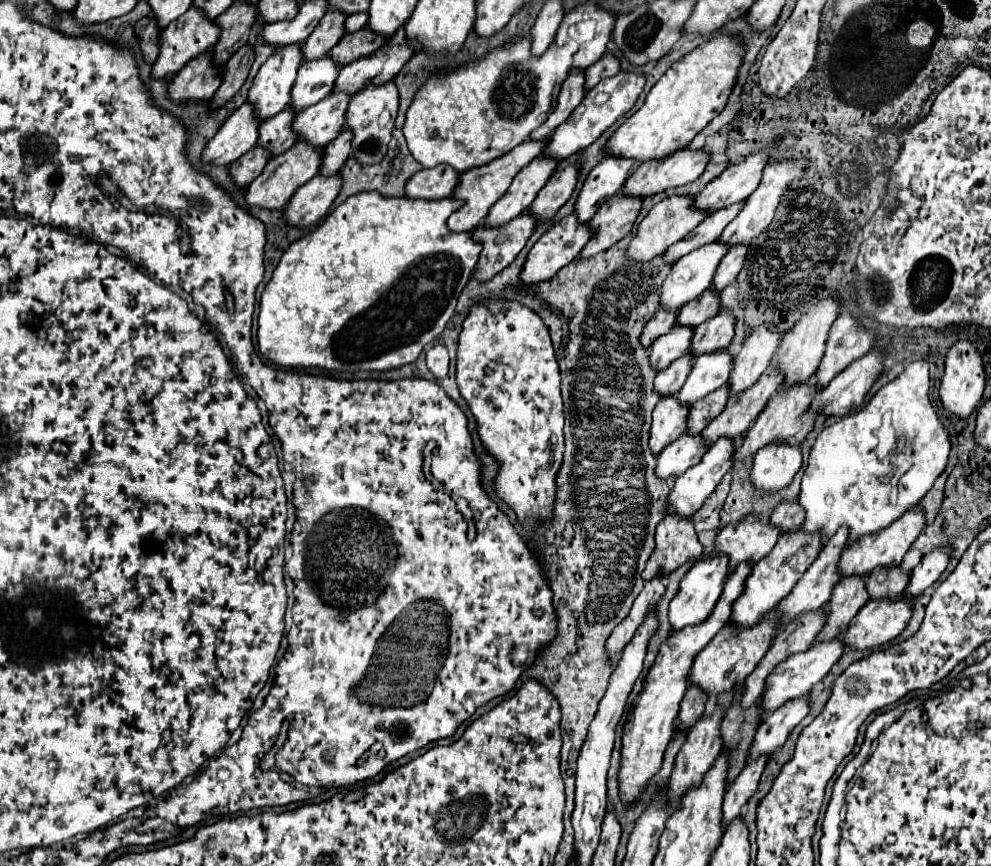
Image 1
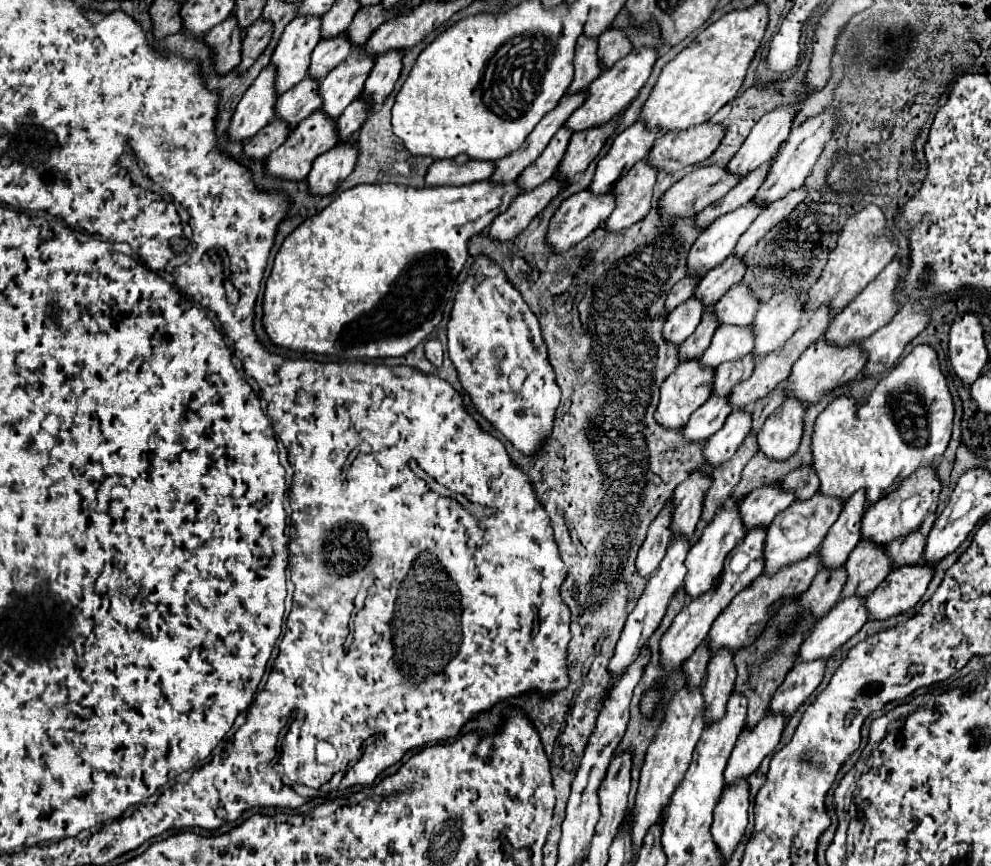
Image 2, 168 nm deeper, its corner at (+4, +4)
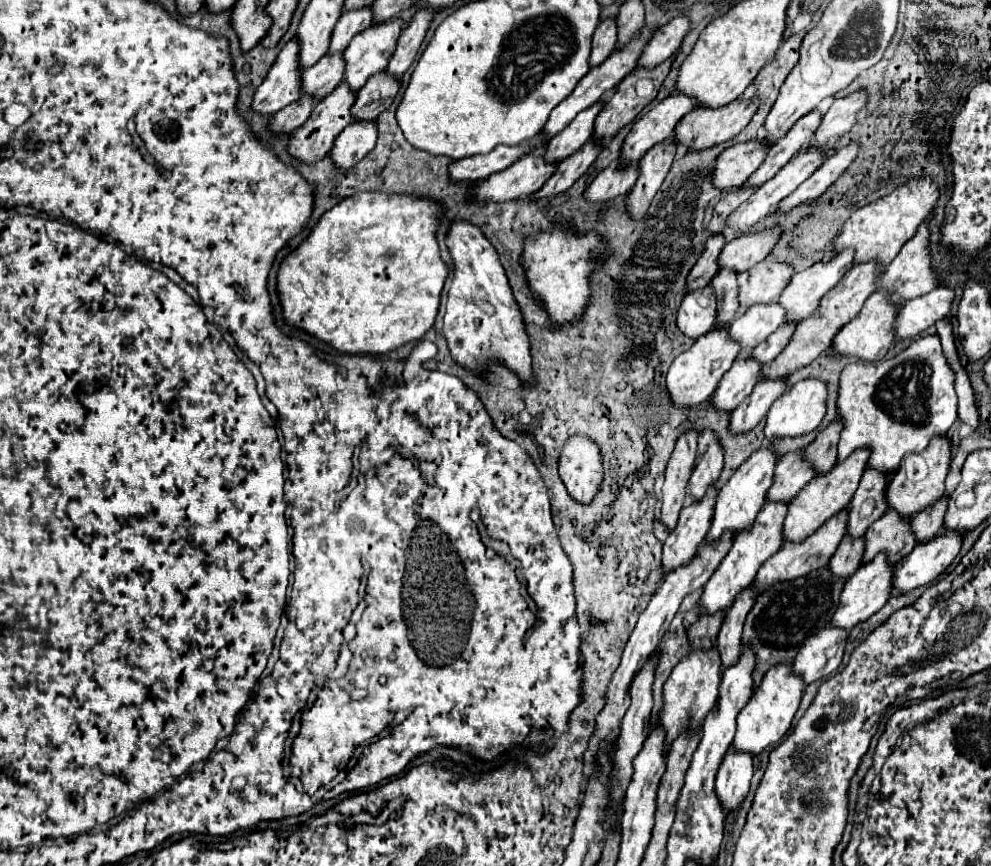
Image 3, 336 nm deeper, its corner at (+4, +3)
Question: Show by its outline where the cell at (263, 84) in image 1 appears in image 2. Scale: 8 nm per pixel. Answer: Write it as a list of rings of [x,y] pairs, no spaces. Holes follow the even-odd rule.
[[[300,17],[292,19],[286,25],[270,59],[270,65],[276,67],[276,95],[286,93],[306,77],[310,53],[318,41],[320,41],[318,17]]]

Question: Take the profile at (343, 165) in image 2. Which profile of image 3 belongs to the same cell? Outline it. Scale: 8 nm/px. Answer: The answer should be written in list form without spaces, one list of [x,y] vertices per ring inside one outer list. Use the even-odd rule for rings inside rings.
[[[354,120],[350,126],[342,130],[342,134],[336,138],[334,148],[332,148],[332,160],[348,170],[354,168],[376,144],[378,128],[374,120]]]

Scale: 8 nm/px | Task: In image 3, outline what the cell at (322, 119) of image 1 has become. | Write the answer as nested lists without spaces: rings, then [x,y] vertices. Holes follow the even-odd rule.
[[[394,18],[382,24],[374,24],[350,40],[348,48],[344,50],[344,80],[352,90],[360,90],[372,74],[386,68],[390,56],[394,54],[402,28],[404,20]]]

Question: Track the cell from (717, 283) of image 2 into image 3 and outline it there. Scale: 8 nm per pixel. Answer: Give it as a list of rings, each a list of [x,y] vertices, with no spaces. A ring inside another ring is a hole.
[[[780,226],[762,230],[762,232],[748,232],[746,236],[738,236],[724,246],[720,254],[720,266],[734,268],[736,272],[750,270],[752,266],[756,266],[770,254],[770,250],[776,246],[780,236],[782,236]]]

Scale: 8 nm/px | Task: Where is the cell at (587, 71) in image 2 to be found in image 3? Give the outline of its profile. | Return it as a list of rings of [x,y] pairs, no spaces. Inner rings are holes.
[[[606,18],[600,22],[598,30],[594,32],[592,40],[592,54],[590,54],[590,66],[602,64],[614,50],[616,50],[616,40],[618,40],[618,24],[616,18]]]

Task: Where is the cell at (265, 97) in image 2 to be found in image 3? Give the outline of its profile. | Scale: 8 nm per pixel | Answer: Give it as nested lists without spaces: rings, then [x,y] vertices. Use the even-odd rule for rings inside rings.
[[[292,38],[278,54],[266,80],[254,94],[252,108],[264,116],[272,116],[290,102],[300,98],[302,74],[300,74],[300,44]]]

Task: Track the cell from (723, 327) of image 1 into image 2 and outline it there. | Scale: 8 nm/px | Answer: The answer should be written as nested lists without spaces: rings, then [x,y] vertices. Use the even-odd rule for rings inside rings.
[[[734,285],[714,307],[720,325],[750,325],[758,309],[758,297],[746,285]]]

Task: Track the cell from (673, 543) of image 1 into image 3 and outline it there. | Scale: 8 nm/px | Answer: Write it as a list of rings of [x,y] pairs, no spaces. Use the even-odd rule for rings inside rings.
[[[706,430],[698,434],[698,454],[694,462],[692,476],[688,480],[688,488],[696,500],[706,494],[706,488],[714,484],[724,468],[724,450],[720,446],[714,430]]]

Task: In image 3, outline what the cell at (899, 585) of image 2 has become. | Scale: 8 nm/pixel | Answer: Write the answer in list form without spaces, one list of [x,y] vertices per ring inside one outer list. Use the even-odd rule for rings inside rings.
[[[942,532],[926,544],[916,544],[914,550],[896,564],[894,588],[906,592],[934,582],[958,556],[960,546],[962,536],[954,536],[954,532]]]

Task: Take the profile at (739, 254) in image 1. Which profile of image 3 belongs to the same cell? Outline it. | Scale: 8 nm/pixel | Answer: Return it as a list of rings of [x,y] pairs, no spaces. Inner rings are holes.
[[[848,144],[848,146],[840,148],[840,150],[836,150],[836,154],[830,156],[830,158],[826,158],[824,164],[822,164],[800,188],[796,188],[788,198],[784,198],[784,200],[776,206],[776,210],[778,210],[778,212],[788,212],[788,210],[792,210],[794,206],[802,204],[802,202],[816,200],[816,198],[818,198],[820,194],[824,194],[826,188],[828,188],[830,184],[834,184],[834,182],[838,180],[838,176],[854,162],[858,150],[860,150],[858,144]]]

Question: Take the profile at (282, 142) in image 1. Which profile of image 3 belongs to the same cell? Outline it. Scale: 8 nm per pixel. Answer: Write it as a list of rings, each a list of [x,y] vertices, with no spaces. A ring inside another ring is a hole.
[[[342,52],[326,54],[314,66],[302,72],[302,90],[322,100],[342,82]]]

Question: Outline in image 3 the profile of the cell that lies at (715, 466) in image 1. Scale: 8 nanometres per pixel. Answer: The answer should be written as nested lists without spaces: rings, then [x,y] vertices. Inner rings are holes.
[[[766,378],[758,380],[752,394],[746,396],[746,400],[742,400],[742,404],[738,408],[734,408],[730,430],[736,434],[752,430],[768,414],[772,402],[776,398],[780,398],[784,392],[786,392],[786,378],[782,378],[782,380],[766,380]]]

